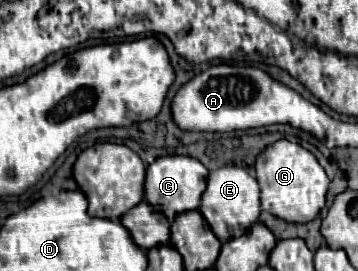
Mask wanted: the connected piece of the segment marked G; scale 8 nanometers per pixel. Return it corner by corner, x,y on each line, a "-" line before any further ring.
277,141
269,145
255,163
257,181
261,187
261,209
273,213
275,217
289,223
307,223
317,217
317,213
325,207
325,195
329,187
329,179
323,167
317,163
313,153
303,149
299,143

